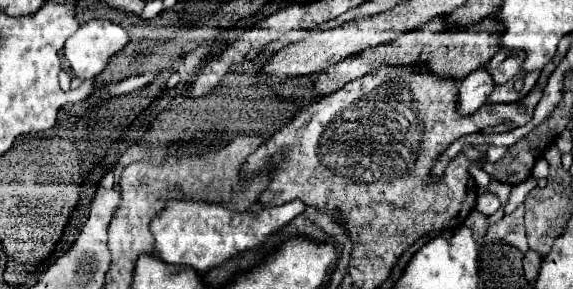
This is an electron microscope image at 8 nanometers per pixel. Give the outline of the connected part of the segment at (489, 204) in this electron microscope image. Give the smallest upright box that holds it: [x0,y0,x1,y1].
[475,193,499,215]

